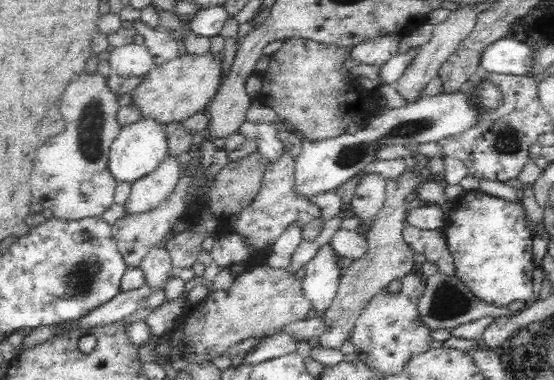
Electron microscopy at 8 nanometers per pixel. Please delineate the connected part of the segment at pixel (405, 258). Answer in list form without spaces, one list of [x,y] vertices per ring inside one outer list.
[[[403,173],[401,179],[387,183],[385,207],[373,217],[369,227],[361,229],[361,235],[365,237],[365,243],[367,243],[367,251],[361,257],[353,259],[353,263],[347,269],[341,269],[341,273],[339,273],[341,281],[339,281],[337,297],[335,297],[333,305],[325,311],[323,331],[317,335],[319,349],[339,351],[341,345],[349,339],[349,333],[353,329],[353,321],[357,321],[357,317],[363,313],[365,305],[373,299],[373,295],[381,287],[389,287],[391,281],[405,279],[409,273],[419,271],[421,265],[415,263],[415,257],[413,257],[415,251],[405,243],[403,231],[407,227],[407,215],[411,211],[405,203],[405,197],[415,193],[421,183],[423,183],[423,179],[415,177],[413,173]]]

